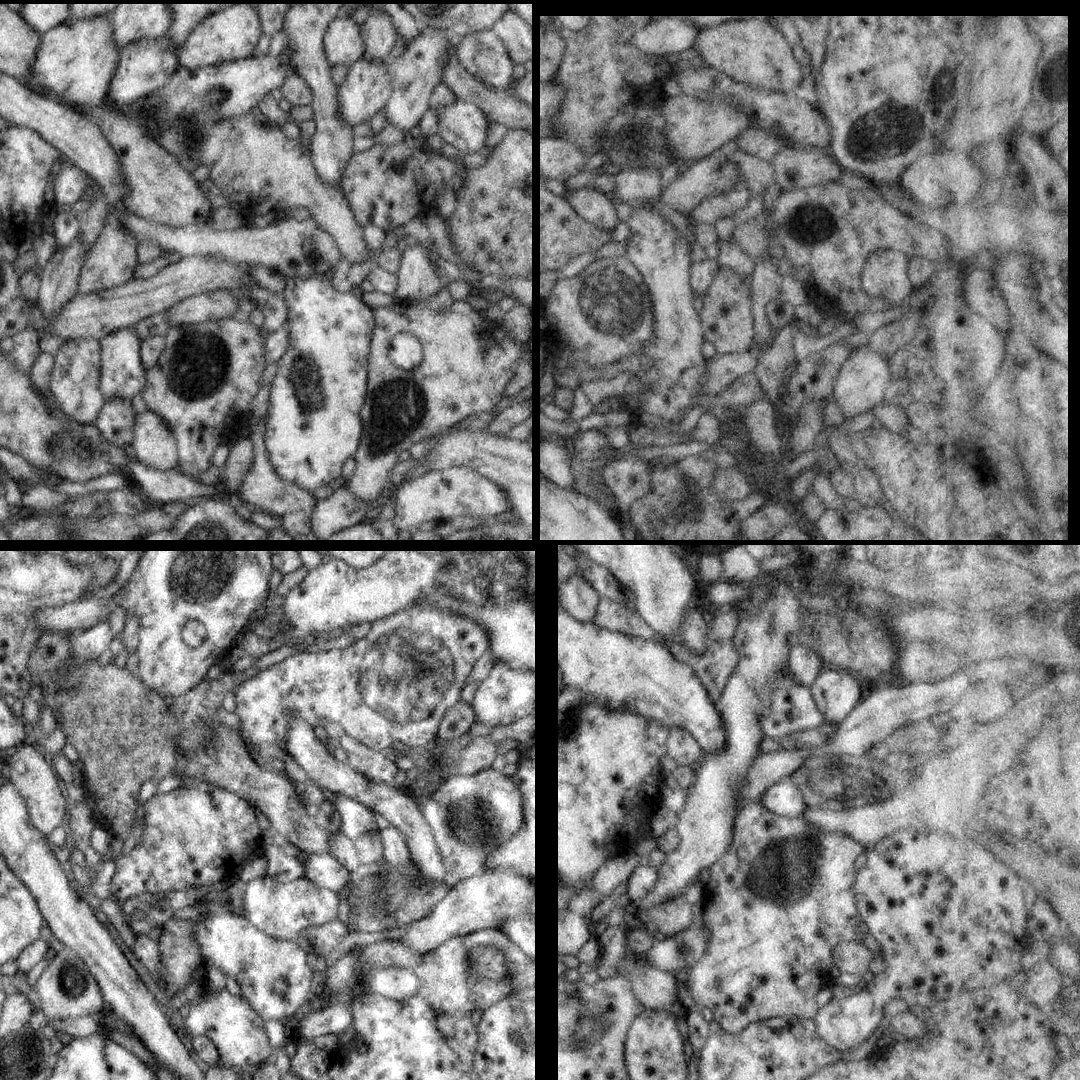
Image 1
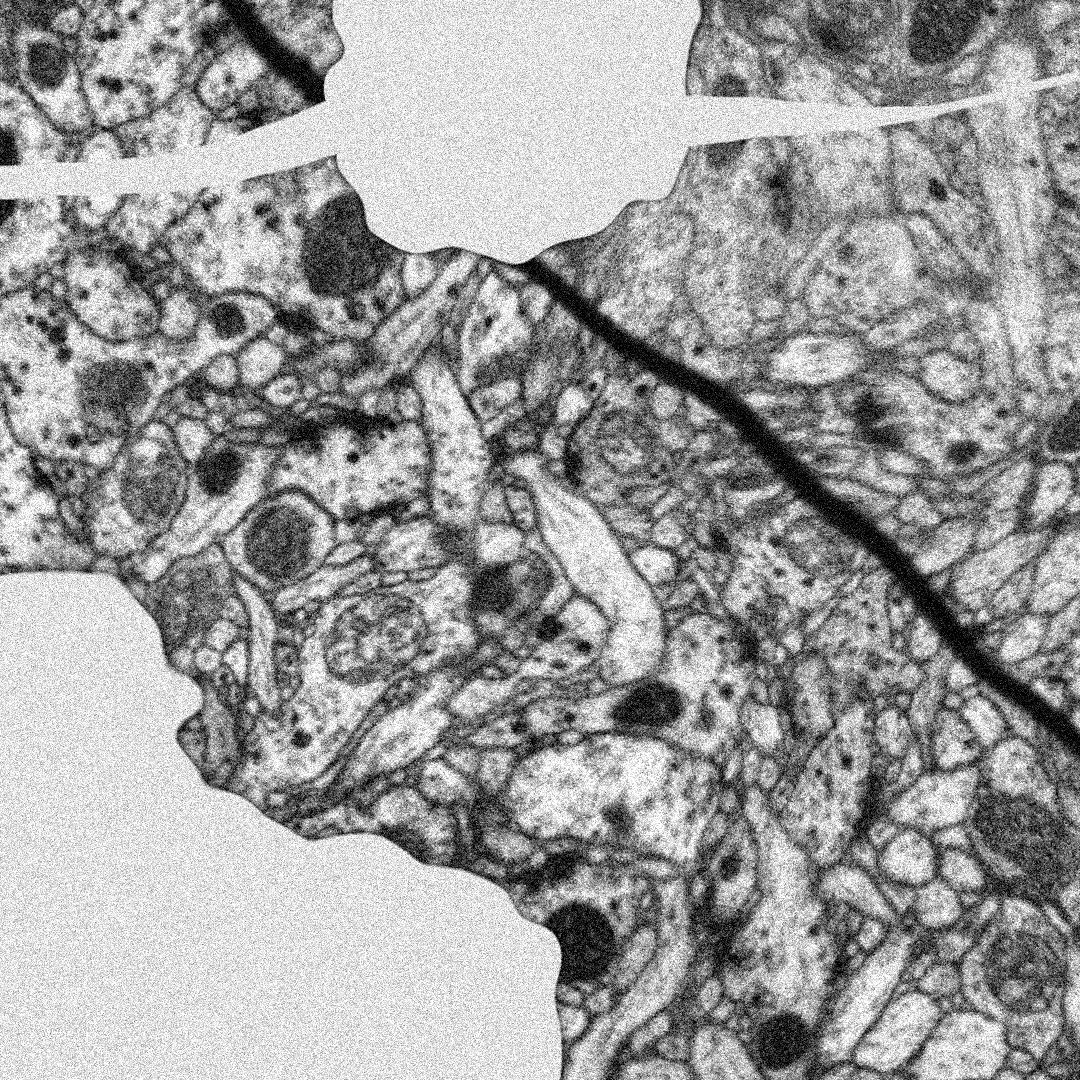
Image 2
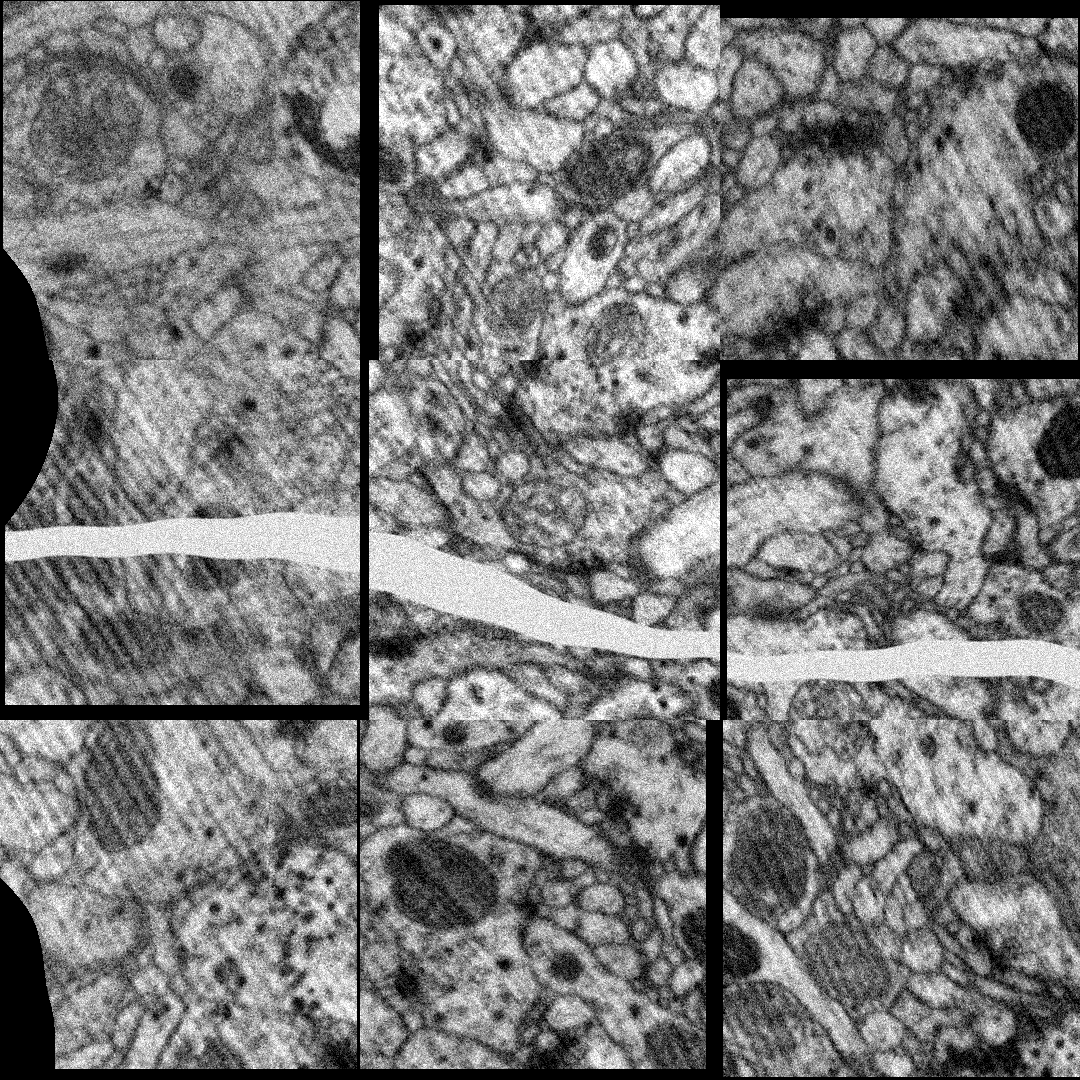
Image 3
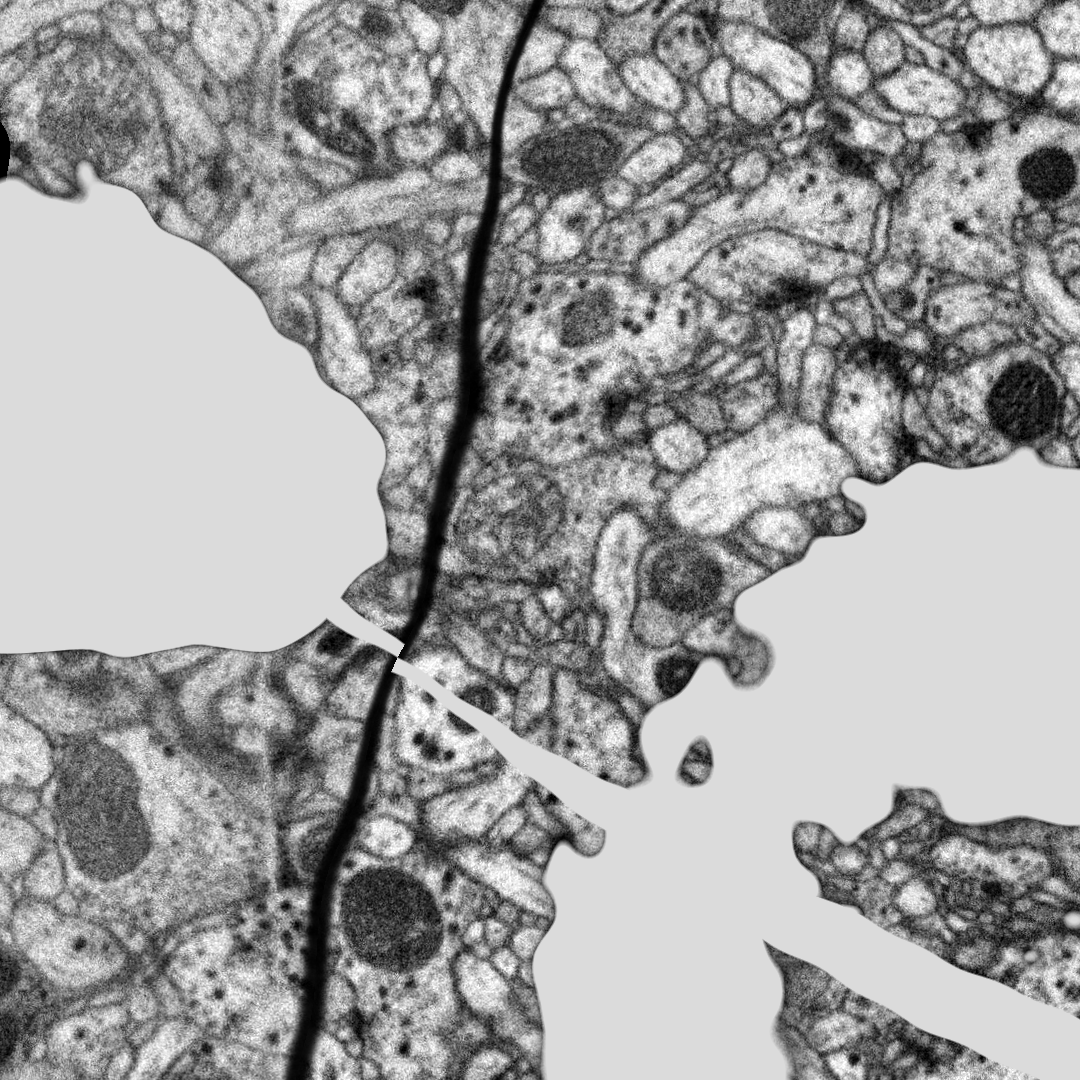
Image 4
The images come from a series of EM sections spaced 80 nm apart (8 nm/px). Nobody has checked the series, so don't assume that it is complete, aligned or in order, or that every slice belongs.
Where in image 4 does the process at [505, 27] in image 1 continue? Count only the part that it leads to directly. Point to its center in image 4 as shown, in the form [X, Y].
[716, 80]

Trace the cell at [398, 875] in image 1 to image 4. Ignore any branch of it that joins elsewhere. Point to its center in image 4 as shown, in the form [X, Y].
[803, 976]

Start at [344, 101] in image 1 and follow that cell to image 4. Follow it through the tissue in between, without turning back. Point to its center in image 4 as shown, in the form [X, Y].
[852, 74]

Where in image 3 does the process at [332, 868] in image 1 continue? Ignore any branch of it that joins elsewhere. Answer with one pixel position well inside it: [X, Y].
[926, 952]

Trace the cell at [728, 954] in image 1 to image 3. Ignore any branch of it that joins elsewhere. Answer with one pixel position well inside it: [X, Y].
[447, 894]

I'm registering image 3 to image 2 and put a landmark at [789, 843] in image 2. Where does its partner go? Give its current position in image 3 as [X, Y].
[896, 232]

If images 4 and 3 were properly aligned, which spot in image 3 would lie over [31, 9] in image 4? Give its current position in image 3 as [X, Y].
[24, 30]

